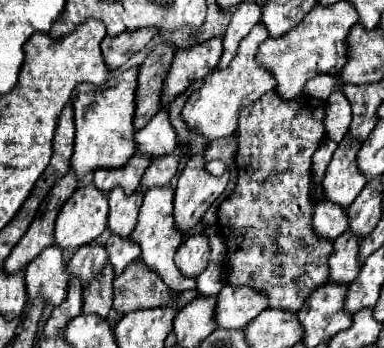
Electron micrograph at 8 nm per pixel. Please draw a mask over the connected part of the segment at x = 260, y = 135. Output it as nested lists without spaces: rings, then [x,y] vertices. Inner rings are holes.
[[[268,91],[264,93],[262,99],[254,101],[254,105],[250,105],[250,113],[246,115],[246,109],[242,109],[242,117],[238,117],[238,153],[236,153],[236,167],[238,167],[238,181],[234,187],[234,193],[222,201],[220,209],[218,209],[218,229],[228,245],[228,285],[234,287],[252,287],[252,289],[260,289],[268,295],[270,299],[270,307],[274,309],[284,309],[284,311],[292,311],[296,313],[302,303],[306,301],[306,297],[318,289],[320,285],[324,285],[330,277],[330,269],[326,269],[326,257],[330,257],[330,249],[332,249],[332,241],[322,241],[322,237],[318,237],[318,233],[314,233],[314,229],[310,229],[310,213],[314,213],[314,199],[310,193],[310,183],[312,183],[312,155],[314,151],[322,145],[322,141],[326,139],[326,129],[324,129],[324,115],[326,115],[326,101],[312,97],[312,101],[288,101],[282,99],[276,91]]]

